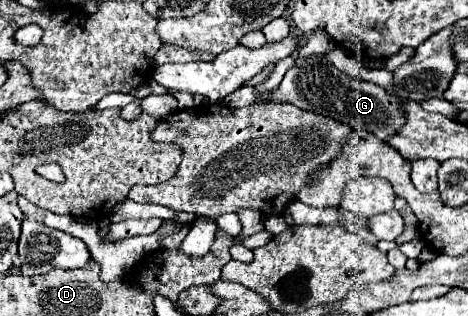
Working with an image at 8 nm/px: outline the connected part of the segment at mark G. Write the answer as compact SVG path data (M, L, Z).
M313 54L309 58L295 56L295 66L287 70L281 86L271 94L275 100L291 102L297 108L311 110L315 114L325 114L333 120L349 124L353 130L369 130L383 142L389 134L395 134L405 124L405 108L399 98L389 98L387 92L371 82L349 78L341 74L335 66L325 62L323 54Z

